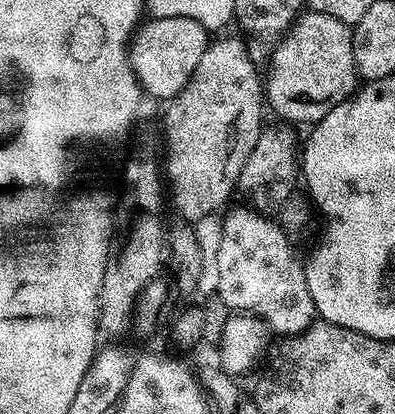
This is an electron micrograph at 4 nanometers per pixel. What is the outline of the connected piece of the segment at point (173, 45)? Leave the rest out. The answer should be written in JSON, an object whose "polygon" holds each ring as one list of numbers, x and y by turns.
{"polygon":[[160,18,147,19,135,31,129,45,128,55,134,77,147,97,155,96,161,102,168,102,188,82,195,72,200,58,204,58,204,50,208,43,208,29,200,26,192,18]]}

